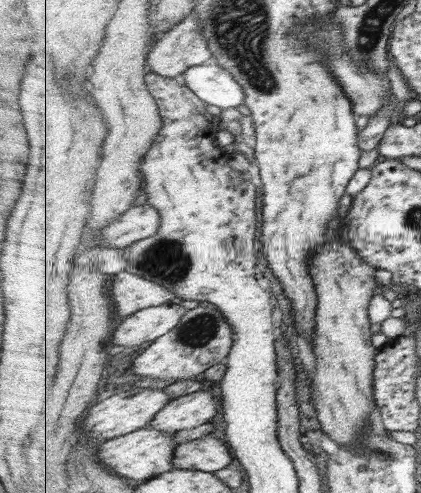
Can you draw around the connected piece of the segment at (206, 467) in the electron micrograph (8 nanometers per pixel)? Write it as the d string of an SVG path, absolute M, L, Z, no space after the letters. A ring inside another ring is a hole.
M205 436L177 446L174 452L174 466L213 473L231 466L233 457L227 442Z

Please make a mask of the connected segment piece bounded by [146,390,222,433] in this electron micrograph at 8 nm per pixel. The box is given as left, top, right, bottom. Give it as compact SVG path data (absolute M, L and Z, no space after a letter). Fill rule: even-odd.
M208 390L195 392L169 401L146 428L175 433L191 430L211 422L221 406L220 399Z

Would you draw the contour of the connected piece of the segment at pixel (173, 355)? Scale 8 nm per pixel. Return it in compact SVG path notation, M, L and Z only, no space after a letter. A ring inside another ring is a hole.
M200 304L189 310L179 324L168 333L154 340L133 360L133 378L158 378L178 382L194 379L212 366L227 360L234 345L234 329L223 317L223 312L213 304Z

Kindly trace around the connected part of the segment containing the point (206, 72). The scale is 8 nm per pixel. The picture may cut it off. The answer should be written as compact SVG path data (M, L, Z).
M214 62L188 68L181 79L201 100L221 110L237 108L245 102L242 84L225 67Z

